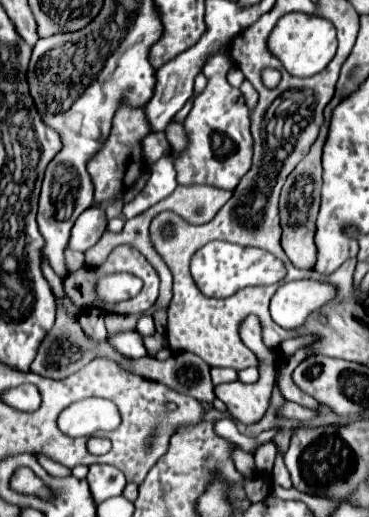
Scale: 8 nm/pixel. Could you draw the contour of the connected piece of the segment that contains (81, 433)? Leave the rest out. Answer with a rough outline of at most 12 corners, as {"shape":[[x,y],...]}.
{"shape":[[100,397],[66,407],[58,427],[92,437],[120,425],[120,413]]}

